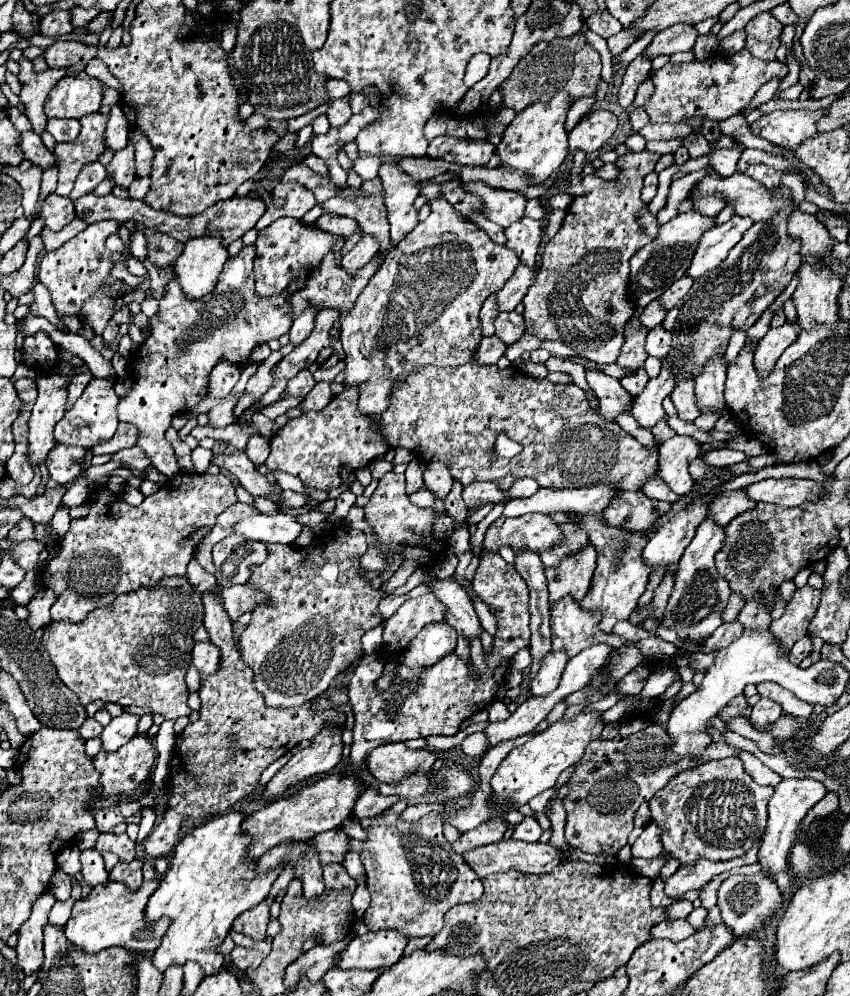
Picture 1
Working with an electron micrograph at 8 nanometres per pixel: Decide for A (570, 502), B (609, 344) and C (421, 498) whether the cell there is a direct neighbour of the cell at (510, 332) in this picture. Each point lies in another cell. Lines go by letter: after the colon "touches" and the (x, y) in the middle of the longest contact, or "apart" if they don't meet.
A: apart
B: touches (524, 332)
C: apart

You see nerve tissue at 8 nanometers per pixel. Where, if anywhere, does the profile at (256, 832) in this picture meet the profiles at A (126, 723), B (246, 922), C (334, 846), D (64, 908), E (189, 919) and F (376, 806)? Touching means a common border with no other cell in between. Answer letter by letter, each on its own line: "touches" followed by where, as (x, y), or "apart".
A: apart
B: apart
C: touches (321, 833)
D: apart
E: touches (250, 839)
F: touches (356, 800)

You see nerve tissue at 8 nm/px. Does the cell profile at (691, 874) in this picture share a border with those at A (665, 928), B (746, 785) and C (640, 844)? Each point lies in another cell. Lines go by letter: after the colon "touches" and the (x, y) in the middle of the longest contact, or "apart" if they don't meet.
A: apart
B: touches (720, 861)
C: apart

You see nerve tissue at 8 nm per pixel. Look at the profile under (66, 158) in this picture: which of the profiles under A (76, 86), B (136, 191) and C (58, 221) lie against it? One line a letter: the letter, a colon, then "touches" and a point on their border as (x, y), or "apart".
A: touches (89, 113)
B: apart
C: touches (60, 195)

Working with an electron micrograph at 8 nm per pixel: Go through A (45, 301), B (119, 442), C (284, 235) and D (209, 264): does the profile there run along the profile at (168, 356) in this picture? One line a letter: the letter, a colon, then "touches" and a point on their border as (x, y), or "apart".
A: apart
B: touches (135, 426)
C: touches (254, 280)
D: touches (208, 294)

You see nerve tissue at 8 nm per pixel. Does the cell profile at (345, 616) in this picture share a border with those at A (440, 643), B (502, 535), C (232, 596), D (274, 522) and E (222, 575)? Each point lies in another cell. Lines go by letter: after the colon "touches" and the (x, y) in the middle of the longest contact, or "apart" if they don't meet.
A: apart
B: apart
C: touches (258, 591)
D: touches (280, 542)
E: touches (257, 564)

